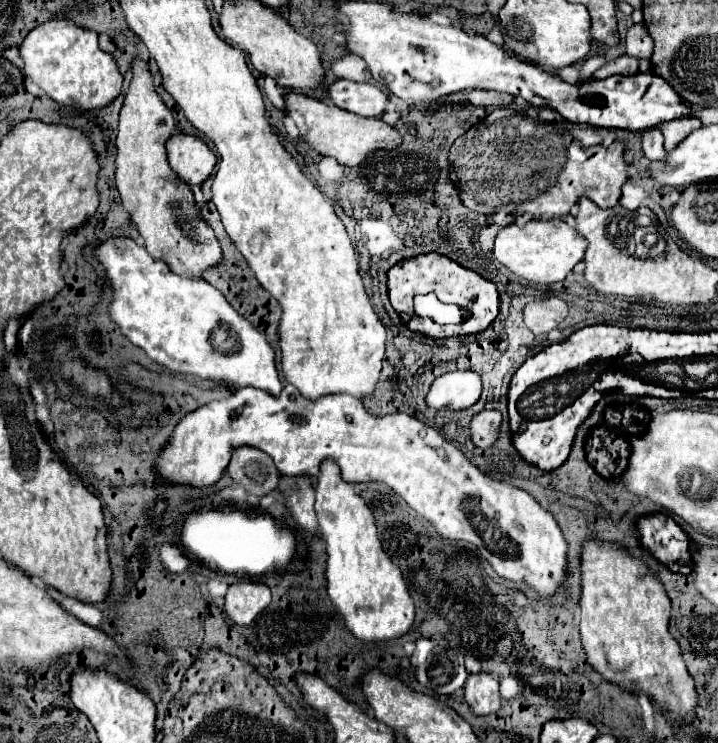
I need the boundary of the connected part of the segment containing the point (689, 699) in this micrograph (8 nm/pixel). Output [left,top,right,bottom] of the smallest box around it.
[580,538,698,718]

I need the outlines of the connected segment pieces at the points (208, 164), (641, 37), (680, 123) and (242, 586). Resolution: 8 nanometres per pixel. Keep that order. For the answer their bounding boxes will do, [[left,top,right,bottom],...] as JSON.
[[166,134,216,186],[626,24,654,58],[660,118,702,150],[226,582,270,626]]

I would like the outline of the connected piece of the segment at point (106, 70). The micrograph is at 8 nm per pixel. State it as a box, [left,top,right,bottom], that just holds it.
[20,20,122,110]

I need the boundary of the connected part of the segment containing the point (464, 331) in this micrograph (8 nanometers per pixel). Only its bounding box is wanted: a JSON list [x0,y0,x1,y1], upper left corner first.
[388,254,500,338]

